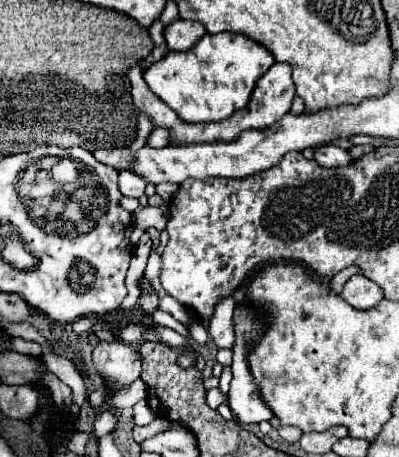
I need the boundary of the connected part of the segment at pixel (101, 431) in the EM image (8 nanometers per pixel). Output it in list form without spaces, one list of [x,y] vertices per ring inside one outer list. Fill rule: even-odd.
[[[112,411],[100,412],[96,415],[94,423],[94,433],[98,438],[109,434],[116,428],[118,416]]]

